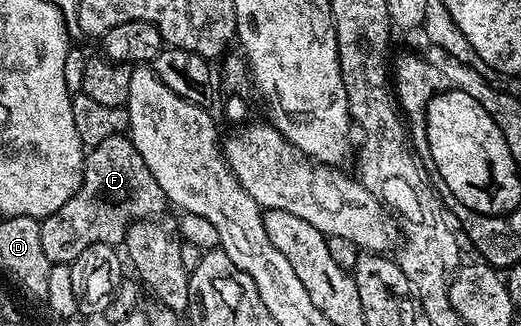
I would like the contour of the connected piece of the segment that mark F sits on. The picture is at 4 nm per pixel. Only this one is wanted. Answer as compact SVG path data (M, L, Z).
M120 135L97 143L84 156L83 182L78 191L53 215L42 218L41 247L45 255L56 265L66 265L77 259L85 247L103 241L116 247L124 244L131 222L151 219L165 206L161 183L153 177L153 171L145 167L145 159L133 147L130 136Z

